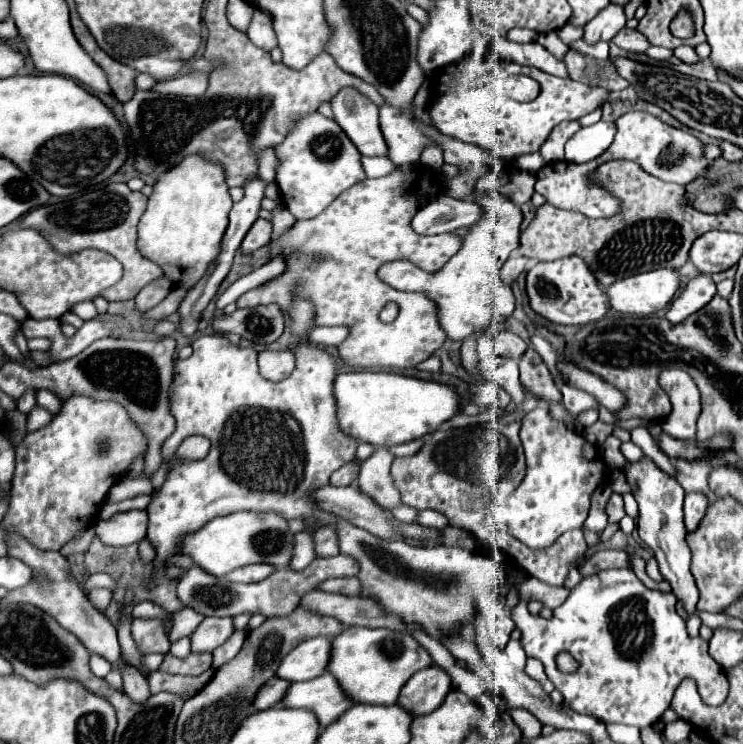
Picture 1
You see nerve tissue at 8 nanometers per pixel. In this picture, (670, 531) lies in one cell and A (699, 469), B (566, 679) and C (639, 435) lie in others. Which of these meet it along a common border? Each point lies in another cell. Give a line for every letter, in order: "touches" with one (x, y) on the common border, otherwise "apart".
A: touches (679, 483)
B: touches (687, 631)
C: touches (658, 466)

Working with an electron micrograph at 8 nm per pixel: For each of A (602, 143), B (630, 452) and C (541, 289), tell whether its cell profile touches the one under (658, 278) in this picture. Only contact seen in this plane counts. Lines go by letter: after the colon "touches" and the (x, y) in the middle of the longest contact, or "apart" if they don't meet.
A: apart
B: apart
C: touches (607, 301)

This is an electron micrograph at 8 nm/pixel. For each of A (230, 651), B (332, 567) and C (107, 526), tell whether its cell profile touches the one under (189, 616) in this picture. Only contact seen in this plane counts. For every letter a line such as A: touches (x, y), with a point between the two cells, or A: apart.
A: apart
B: touches (196, 610)
C: apart

